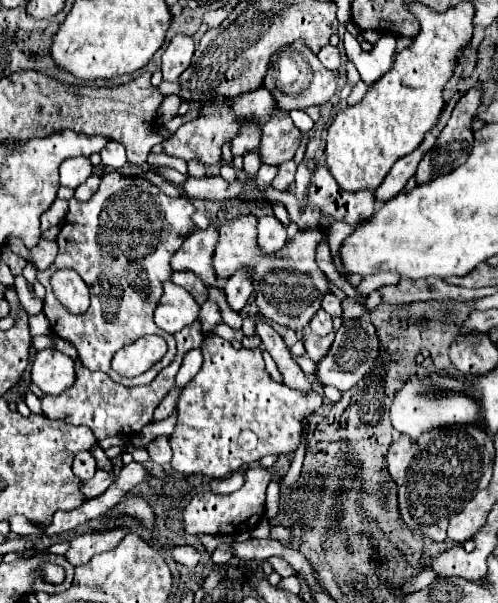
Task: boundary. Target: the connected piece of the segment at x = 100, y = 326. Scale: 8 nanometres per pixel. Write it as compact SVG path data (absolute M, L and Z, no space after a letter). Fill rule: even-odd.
M108 171L104 177L102 177L102 183L100 183L100 187L98 187L98 191L92 195L92 199L90 201L78 201L78 199L70 199L68 201L68 213L66 213L66 219L64 219L64 227L60 229L60 233L58 233L58 237L56 237L56 243L58 243L58 255L56 255L56 259L54 259L54 265L50 267L52 271L54 269L60 269L60 267L70 267L70 269L74 269L74 271L78 271L78 275L86 281L86 285L88 285L88 289L90 289L90 299L92 299L92 303L90 303L90 307L88 307L88 311L86 313L82 313L82 315L72 315L72 313L68 313L62 305L50 305L50 269L48 271L44 271L44 273L38 273L36 275L36 279L44 285L44 289L46 289L46 297L44 297L44 309L42 309L42 313L46 315L46 319L50 321L50 327L52 327L52 333L54 335L58 335L58 337L62 337L64 341L68 341L68 343L72 343L74 347L76 347L76 351L78 351L78 357L80 357L80 361L82 361L82 365L84 367L88 367L90 371L102 371L102 373L106 373L110 379L114 379L116 383L120 383L120 385L126 385L126 387L136 387L136 385L148 385L164 367L168 367L172 361L174 361L174 355L176 355L176 343L174 343L174 337L170 335L170 333L166 333L166 331L162 331L158 325L154 325L154 319L152 319L152 313L154 313L154 309L156 309L156 305L158 305L158 299L162 297L162 293L164 293L164 289L162 289L162 285L166 283L166 281L170 281L170 277L172 277L172 267L170 267L170 257L182 247L182 243L184 243L184 239L194 231L194 221L192 221L192 215L196 213L196 207L192 205L192 201L188 199L188 197L178 197L178 199L172 199L172 197L168 197L168 195L164 195L156 185L152 185L148 179L144 179L144 177L140 177L140 175L126 175L126 173L122 173L122 171ZM144 335L160 335L166 343L168 343L168 353L170 353L170 363L156 363L152 369L148 369L144 375L140 375L140 377L134 377L134 379L128 379L128 377L122 377L122 375L118 375L116 371L112 371L112 367L110 367L110 361L112 361L112 355L118 351L118 349L122 349L122 347L126 347L126 345L130 345L132 341L138 341L140 337L144 337Z

